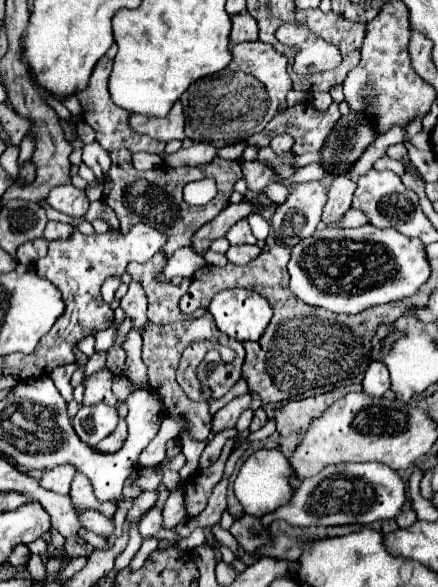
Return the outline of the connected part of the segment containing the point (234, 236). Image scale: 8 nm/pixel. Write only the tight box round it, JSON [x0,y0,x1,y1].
[226,219,256,245]

